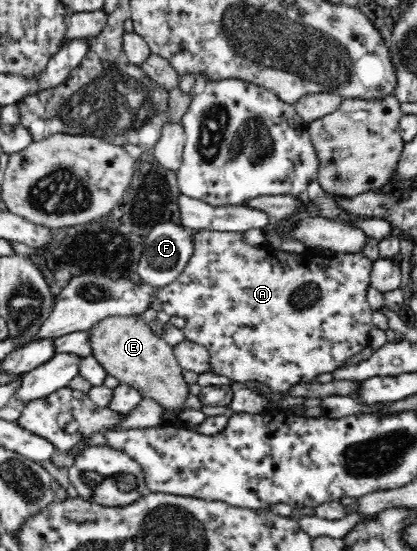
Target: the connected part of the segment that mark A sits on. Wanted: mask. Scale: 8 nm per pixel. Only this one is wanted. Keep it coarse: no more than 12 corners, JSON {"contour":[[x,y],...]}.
{"contour":[[191,231],[157,300],[289,393],[369,347],[373,261]]}

